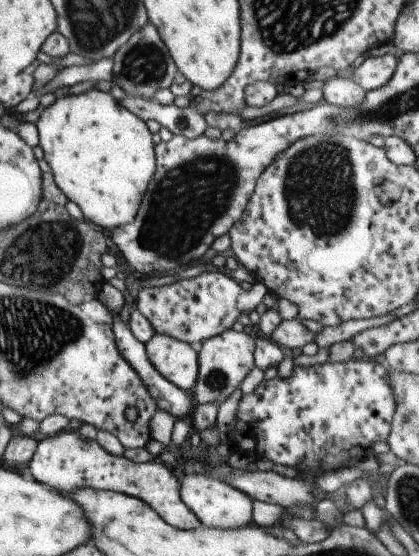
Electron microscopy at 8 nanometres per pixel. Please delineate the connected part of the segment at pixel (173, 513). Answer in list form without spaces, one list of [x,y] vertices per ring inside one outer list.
[[[62,430],[54,434],[54,436],[37,437],[36,448],[34,448],[34,454],[27,463],[28,474],[42,482],[46,487],[52,488],[53,490],[61,492],[76,492],[76,490],[98,490],[98,492],[110,491],[120,494],[126,494],[132,498],[140,500],[146,504],[148,508],[154,510],[154,514],[166,522],[169,526],[179,530],[192,530],[192,528],[198,528],[200,522],[196,520],[196,516],[180,502],[178,498],[178,476],[179,473],[169,469],[164,463],[158,459],[151,462],[145,462],[142,464],[135,464],[130,460],[126,460],[123,456],[114,456],[107,454],[96,440],[84,439],[75,430]]]

